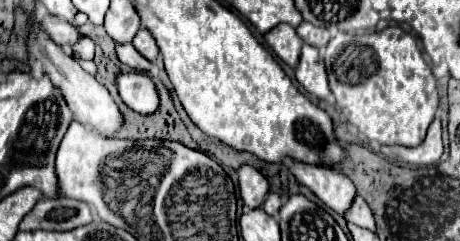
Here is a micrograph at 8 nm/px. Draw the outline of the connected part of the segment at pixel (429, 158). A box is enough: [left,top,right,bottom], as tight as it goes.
[380,118,444,166]

